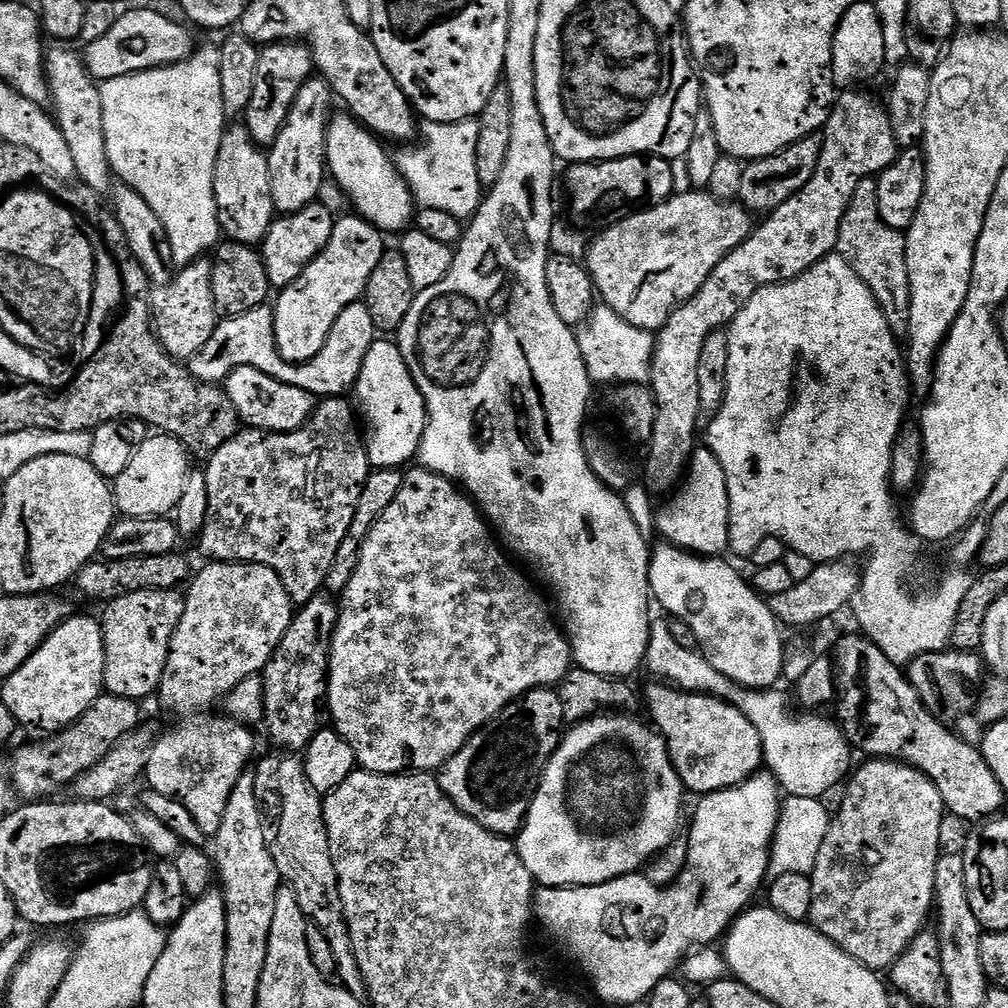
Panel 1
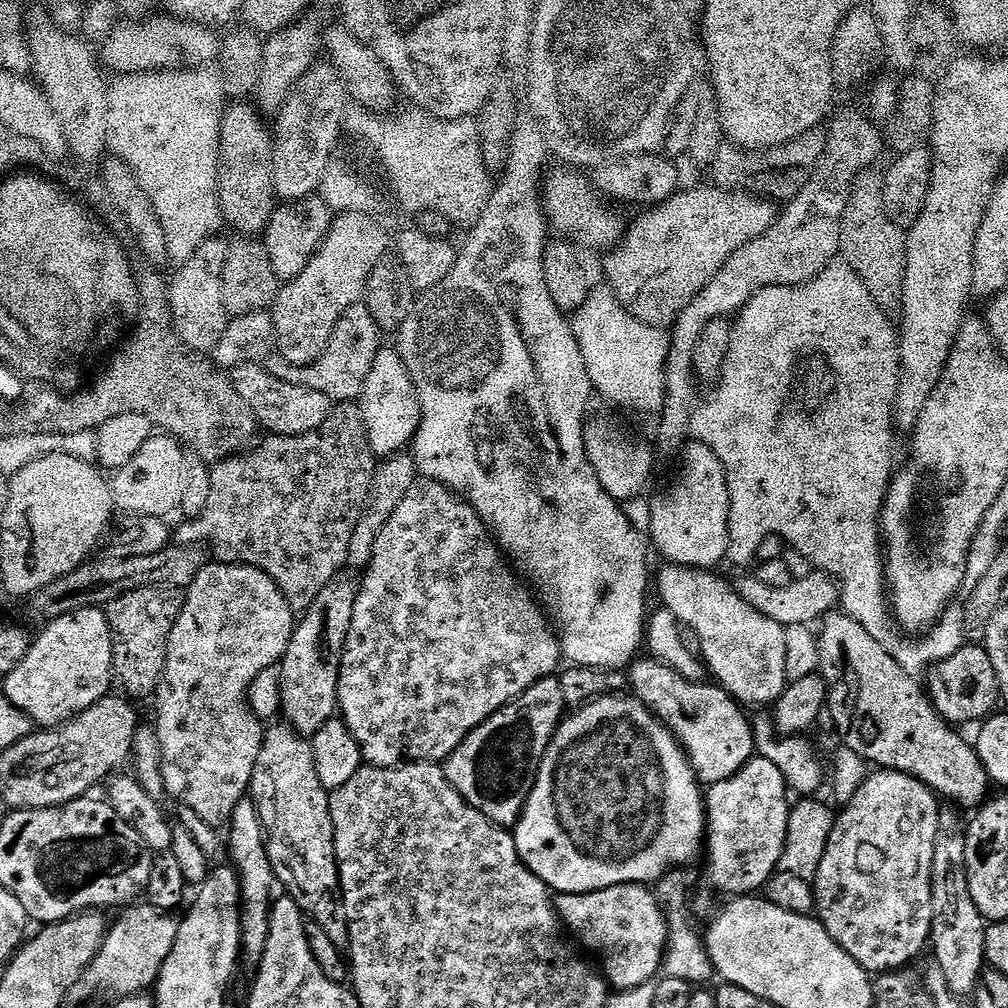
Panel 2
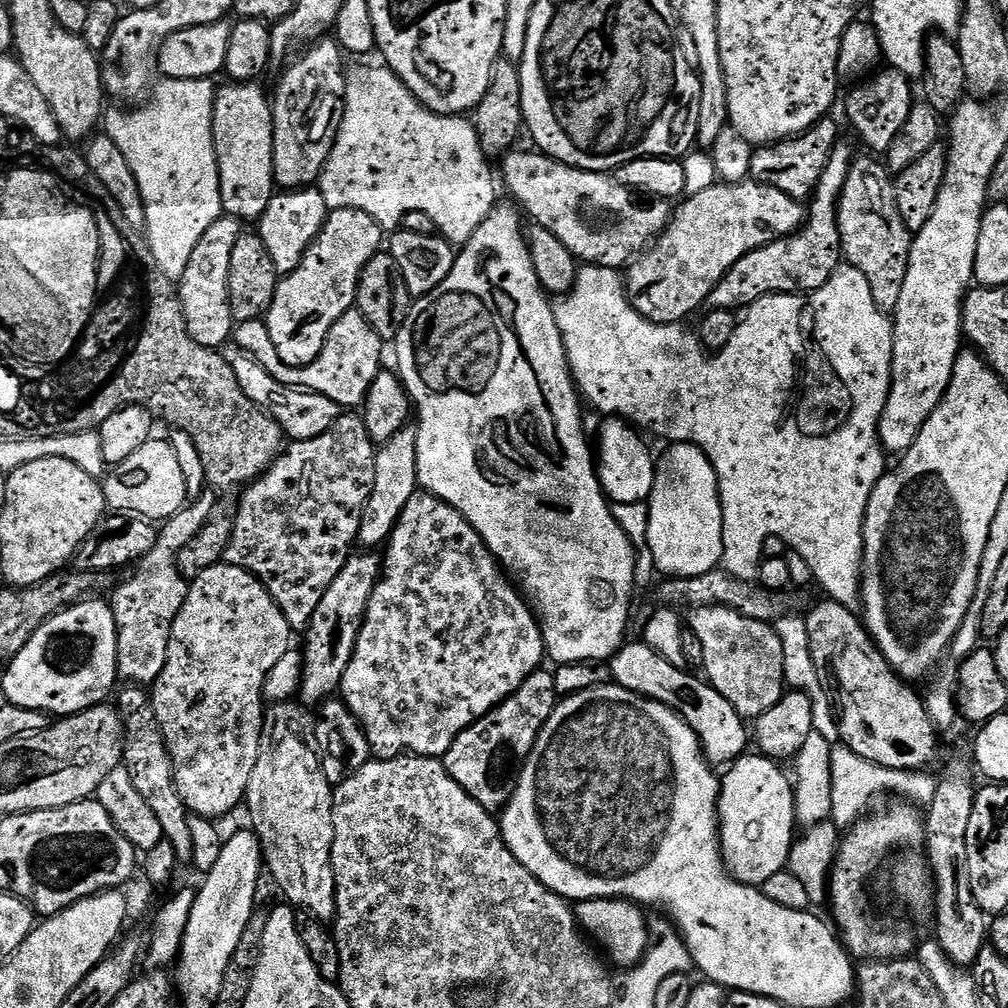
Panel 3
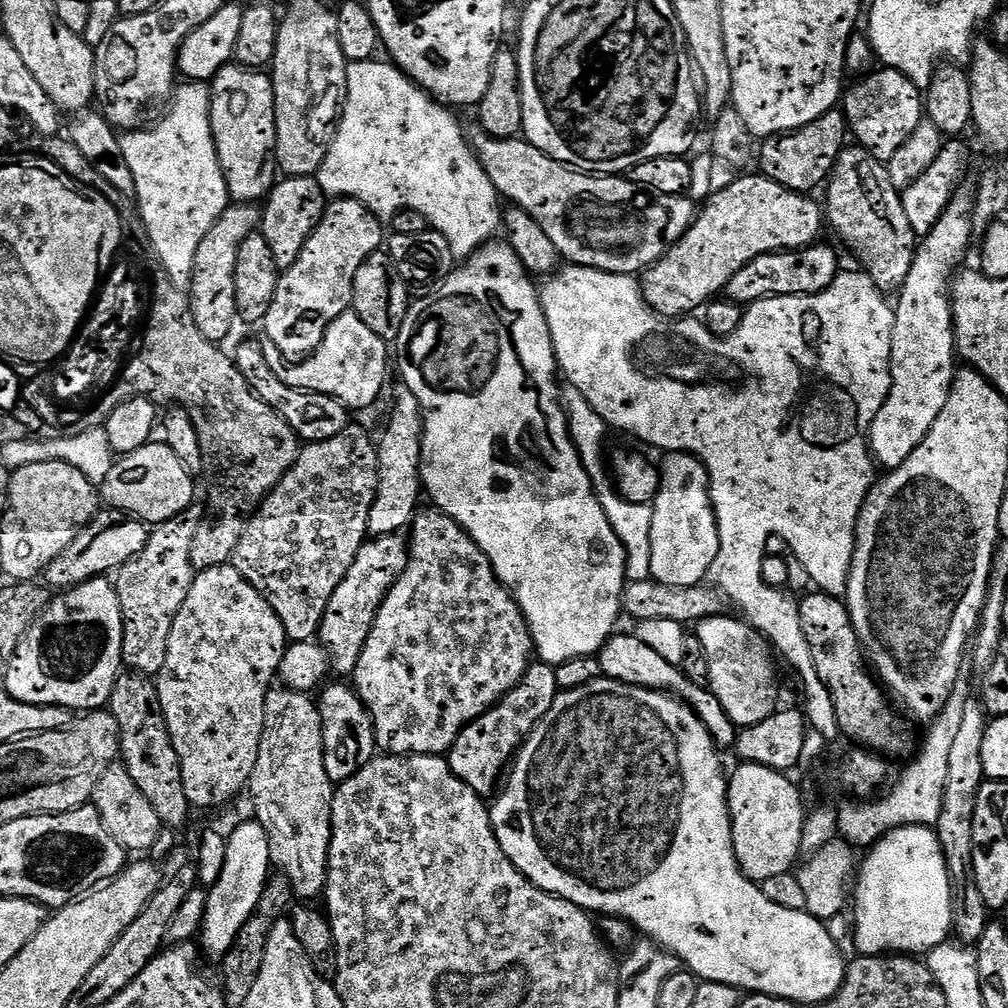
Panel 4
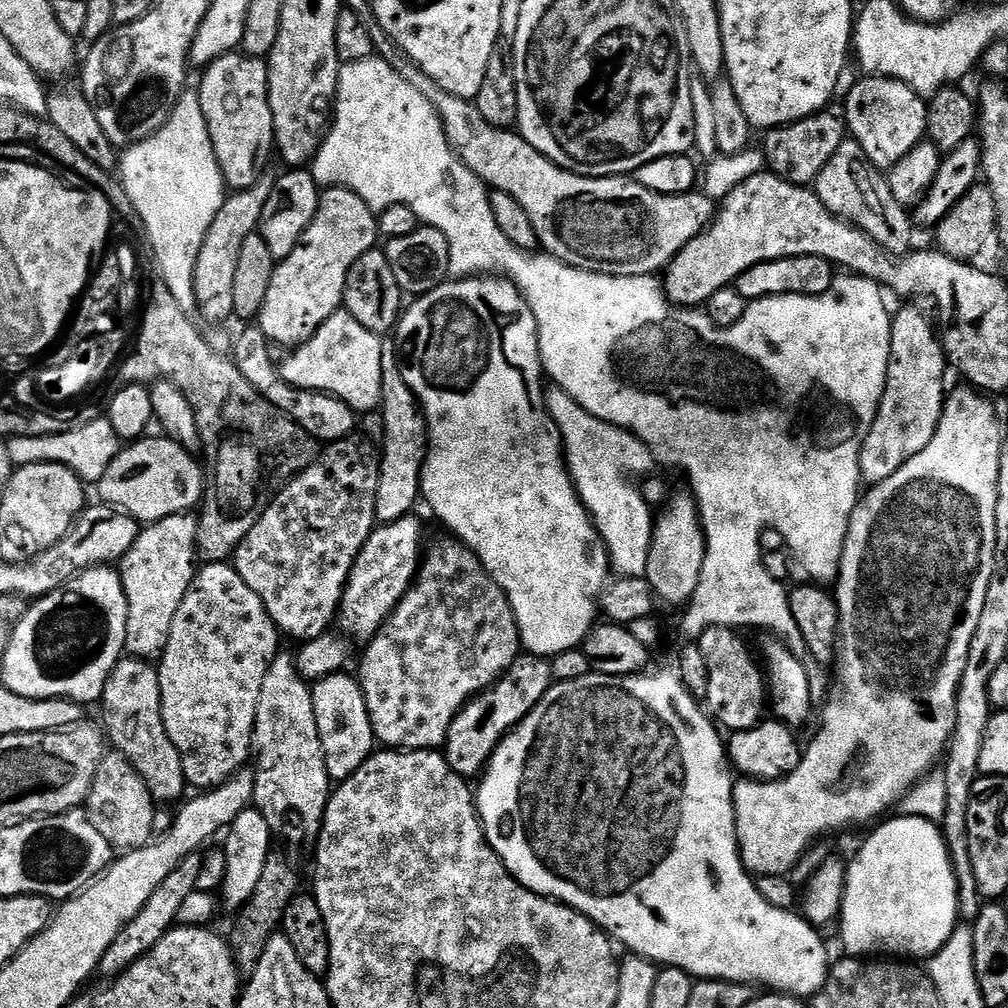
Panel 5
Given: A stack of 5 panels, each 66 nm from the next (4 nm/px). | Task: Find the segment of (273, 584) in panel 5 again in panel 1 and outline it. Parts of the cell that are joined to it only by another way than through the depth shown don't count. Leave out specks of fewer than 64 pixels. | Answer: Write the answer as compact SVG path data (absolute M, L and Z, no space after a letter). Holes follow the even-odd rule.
M329 396L321 399L319 403L317 403L314 411L312 411L312 417L310 417L310 419L308 419L308 421L301 426L301 428L294 430L293 432L263 432L257 428L245 427L243 430L237 432L234 438L230 438L222 446L218 446L218 450L216 452L211 453L211 455L207 457L208 468L205 467L203 469L204 477L206 478L206 490L210 494L210 506L206 510L206 522L204 523L204 528L198 537L198 545L200 544L201 550L208 555L208 558L211 558L216 562L223 562L225 564L261 564L270 570L274 570L274 574L278 574L278 578L282 578L282 586L286 586L286 594L290 594L292 603L296 606L303 606L306 602L310 602L315 596L321 595L322 589L324 588L324 583L326 582L326 574L330 574L330 566L334 566L334 558L338 558L338 546L342 546L342 538L346 538L346 534L350 530L350 522L354 522L354 514L358 510L358 502L362 498L364 484L366 481L368 481L370 475L368 449L366 447L365 437L362 435L361 425L358 423L358 412L353 405L352 409L346 401L347 399L345 399L344 396Z

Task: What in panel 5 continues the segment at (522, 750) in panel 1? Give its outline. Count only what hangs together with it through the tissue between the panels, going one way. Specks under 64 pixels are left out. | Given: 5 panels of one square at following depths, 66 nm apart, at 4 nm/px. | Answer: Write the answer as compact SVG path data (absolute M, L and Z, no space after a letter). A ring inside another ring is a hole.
M521 655L510 671L505 672L487 692L470 700L456 716L442 752L448 765L465 778L479 777L505 736L544 704L544 695L553 683L552 665L547 659Z

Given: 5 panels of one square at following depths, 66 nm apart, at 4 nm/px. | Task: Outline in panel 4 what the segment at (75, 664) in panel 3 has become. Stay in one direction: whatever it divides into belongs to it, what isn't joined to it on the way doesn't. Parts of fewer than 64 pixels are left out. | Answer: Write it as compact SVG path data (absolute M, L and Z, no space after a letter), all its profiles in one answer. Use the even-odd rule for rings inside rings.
M111 579L87 580L77 588L61 591L22 638L7 674L2 677L3 687L18 702L27 704L53 704L85 714L103 709L111 701L116 679L122 674L123 633L122 606Z

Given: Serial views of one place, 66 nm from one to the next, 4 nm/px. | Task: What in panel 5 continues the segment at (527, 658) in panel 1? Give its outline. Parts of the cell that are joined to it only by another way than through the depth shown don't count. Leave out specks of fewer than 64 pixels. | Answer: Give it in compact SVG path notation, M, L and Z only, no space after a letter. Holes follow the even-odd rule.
M455 538L440 540L432 549L425 551L422 556L422 563L416 573L416 579L412 581L407 594L402 598L392 612L392 617L380 628L380 632L373 640L369 640L363 649L364 657L360 660L360 672L358 679L360 689L364 692L368 713L372 719L374 736L380 740L385 749L388 750L407 750L410 752L426 752L429 750L440 750L448 743L448 731L450 730L455 718L473 698L485 693L497 680L503 677L505 672L511 670L513 664L522 655L522 645L520 642L520 631L514 618L514 610L506 598L506 594L490 578L490 574L482 566L482 562L465 544L460 543Z

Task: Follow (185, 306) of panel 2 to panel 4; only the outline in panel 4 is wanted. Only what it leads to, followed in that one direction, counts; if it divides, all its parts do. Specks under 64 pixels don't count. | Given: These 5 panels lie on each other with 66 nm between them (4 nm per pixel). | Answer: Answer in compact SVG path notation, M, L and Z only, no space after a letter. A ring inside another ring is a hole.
M233 203L210 226L206 238L202 238L202 246L194 254L192 267L192 283L190 285L190 299L194 322L198 322L198 330L208 340L224 342L232 332L232 327L238 324L236 303L234 302L234 265L238 263L238 246L246 242L251 232L260 227L262 212L255 204Z

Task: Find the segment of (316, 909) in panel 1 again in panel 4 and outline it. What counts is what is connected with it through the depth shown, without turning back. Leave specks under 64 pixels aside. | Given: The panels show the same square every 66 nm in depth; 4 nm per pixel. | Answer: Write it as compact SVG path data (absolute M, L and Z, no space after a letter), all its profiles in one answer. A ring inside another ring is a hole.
M276 686L271 689L264 703L264 733L262 734L262 742L260 743L260 753L258 754L258 762L252 771L250 781L250 793L252 792L252 808L256 823L261 824L268 835L268 845L270 846L270 858L272 859L272 868L277 873L290 882L293 893L301 901L312 902L323 897L324 887L328 884L328 855L330 854L330 838L332 837L332 797L334 795L334 785L330 774L326 774L326 766L324 765L324 739L322 738L322 718L320 717L320 709L317 701L311 695L295 692L283 686Z

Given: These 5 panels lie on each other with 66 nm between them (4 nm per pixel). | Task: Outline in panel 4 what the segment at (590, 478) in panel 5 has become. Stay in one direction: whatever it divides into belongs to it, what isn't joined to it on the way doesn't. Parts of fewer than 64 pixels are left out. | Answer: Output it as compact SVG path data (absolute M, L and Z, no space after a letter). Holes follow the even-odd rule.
M565 383L560 390L560 402L564 406L564 413L568 419L568 433L576 443L576 449L580 455L580 461L584 469L592 478L596 494L600 498L602 510L606 510L606 518L610 526L614 526L614 534L622 542L626 550L626 574L628 580L646 580L650 577L650 522L652 521L652 509L647 504L635 504L626 501L611 483L600 484L604 480L604 435L610 432L603 418L592 409L590 402L582 398L582 392L573 384Z

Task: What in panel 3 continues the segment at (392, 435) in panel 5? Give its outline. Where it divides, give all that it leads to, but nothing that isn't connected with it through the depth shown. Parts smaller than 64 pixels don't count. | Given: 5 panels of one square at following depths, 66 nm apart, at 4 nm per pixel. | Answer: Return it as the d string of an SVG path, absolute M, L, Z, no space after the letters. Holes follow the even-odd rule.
M406 426L402 430L398 430L398 434L394 434L394 438L379 445L374 462L374 486L364 507L360 523L359 547L364 547L361 548L364 550L383 549L392 537L392 531L398 518L402 518L406 504L410 502L410 498L414 498L417 491L418 442L416 441L416 430L415 427Z

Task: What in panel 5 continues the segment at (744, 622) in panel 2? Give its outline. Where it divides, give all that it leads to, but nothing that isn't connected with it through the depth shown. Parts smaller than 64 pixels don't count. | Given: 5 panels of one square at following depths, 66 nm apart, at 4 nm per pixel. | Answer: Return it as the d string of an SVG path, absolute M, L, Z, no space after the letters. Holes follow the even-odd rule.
M715 627L708 628L698 638L700 649L706 658L706 670L710 670L710 690L706 704L715 723L721 729L728 728L729 733L757 728L765 719L764 711L767 708L769 711L770 708L770 689L765 673L739 634L741 635L739 631L731 628Z

